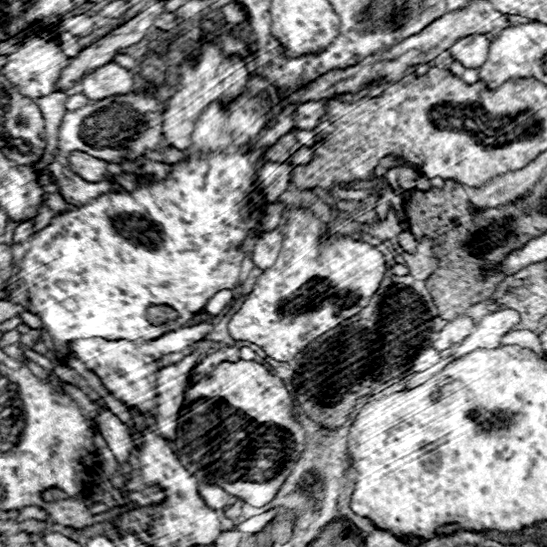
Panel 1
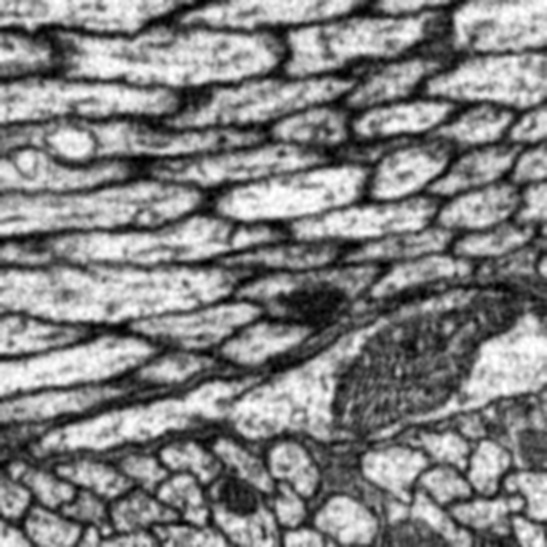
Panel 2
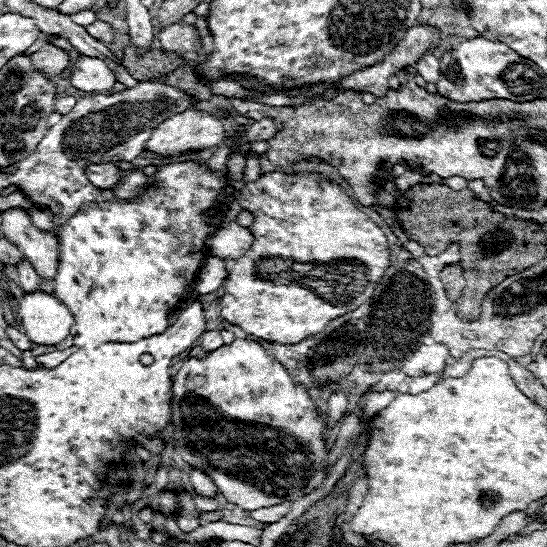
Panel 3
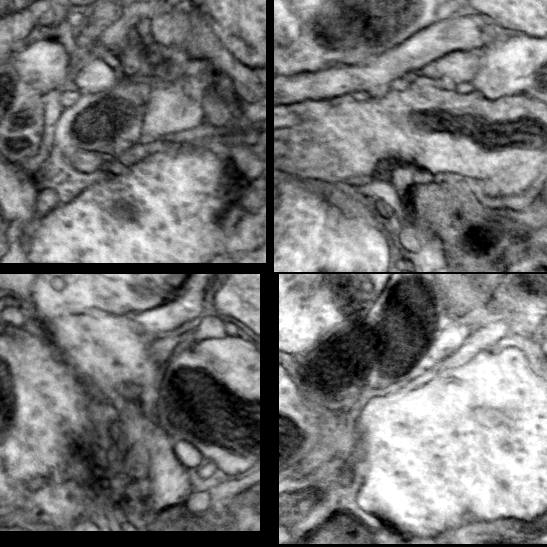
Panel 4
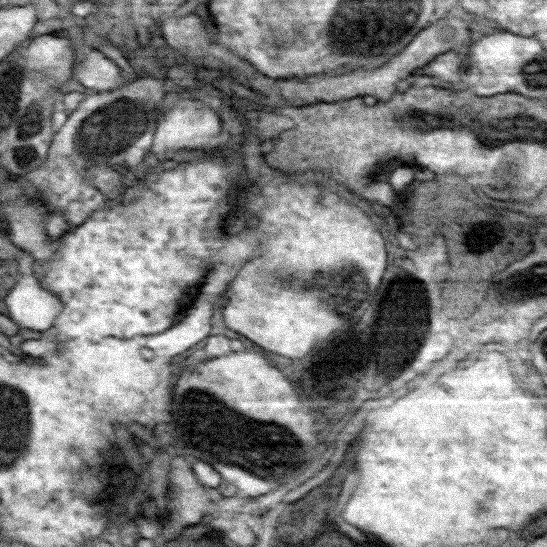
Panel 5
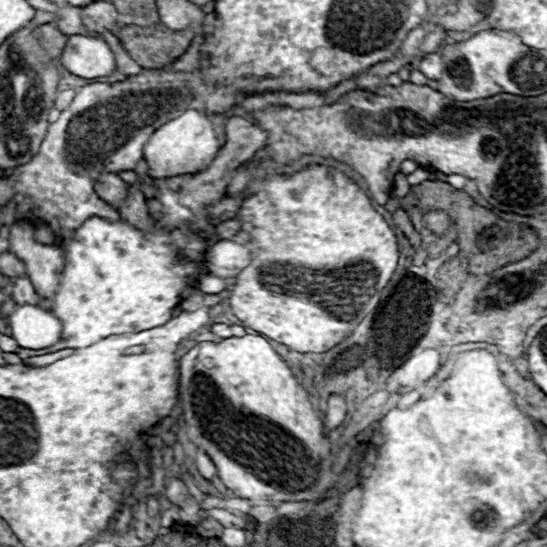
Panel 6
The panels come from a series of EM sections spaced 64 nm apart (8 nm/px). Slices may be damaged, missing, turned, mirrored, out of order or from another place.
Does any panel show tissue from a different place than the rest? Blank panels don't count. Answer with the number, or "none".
2

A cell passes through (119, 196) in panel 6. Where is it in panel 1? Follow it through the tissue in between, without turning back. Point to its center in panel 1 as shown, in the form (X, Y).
(90, 168)

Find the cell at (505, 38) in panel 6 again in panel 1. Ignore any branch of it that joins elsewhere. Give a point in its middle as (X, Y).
(522, 49)

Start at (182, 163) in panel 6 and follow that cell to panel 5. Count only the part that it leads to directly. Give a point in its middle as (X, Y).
(191, 125)

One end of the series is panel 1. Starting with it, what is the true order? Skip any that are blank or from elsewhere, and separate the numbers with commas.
1, 4, 5, 3, 6

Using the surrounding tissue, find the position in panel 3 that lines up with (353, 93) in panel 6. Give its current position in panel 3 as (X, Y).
(350, 93)

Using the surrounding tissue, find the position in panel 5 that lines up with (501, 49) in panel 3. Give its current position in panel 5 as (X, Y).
(524, 40)

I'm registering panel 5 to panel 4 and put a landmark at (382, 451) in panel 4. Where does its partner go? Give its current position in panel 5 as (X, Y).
(370, 461)

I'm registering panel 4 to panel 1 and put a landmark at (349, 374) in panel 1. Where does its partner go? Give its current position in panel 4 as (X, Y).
(355, 369)

